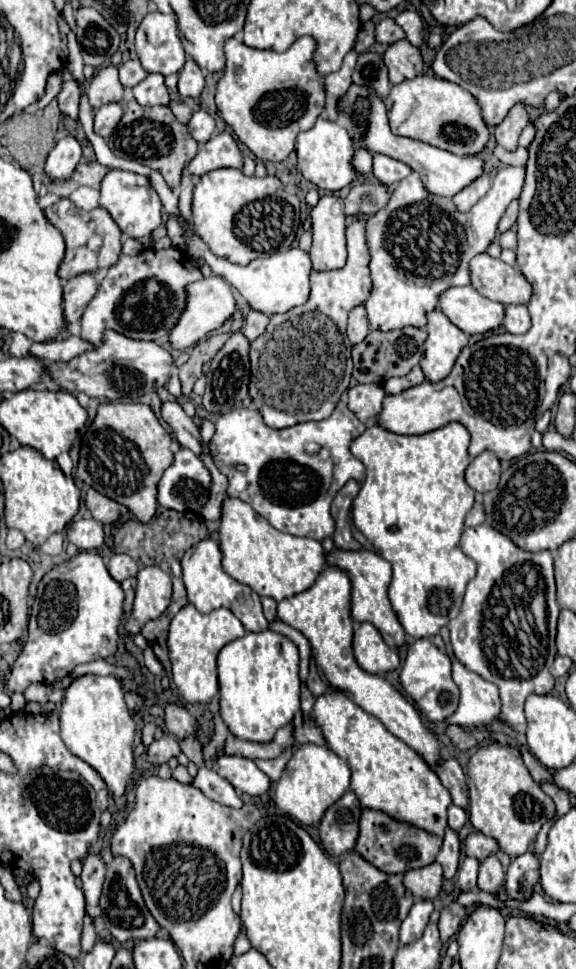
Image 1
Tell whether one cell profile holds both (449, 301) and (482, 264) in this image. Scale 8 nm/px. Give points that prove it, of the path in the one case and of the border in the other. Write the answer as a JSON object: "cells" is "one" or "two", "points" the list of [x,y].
{"cells":"two","points":[[471,285],[478,292],[480,292],[482,296],[486,296],[486,298],[489,298],[490,300],[495,300],[496,302],[501,302],[505,307]]}

